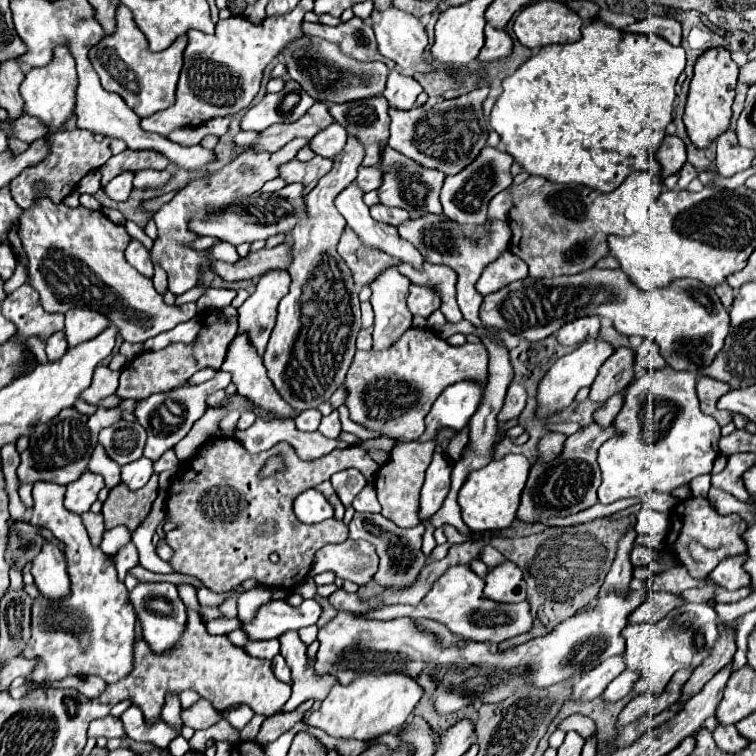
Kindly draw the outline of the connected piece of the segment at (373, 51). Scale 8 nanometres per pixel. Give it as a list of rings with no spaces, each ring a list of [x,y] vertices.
[[[353,17],[351,21],[341,23],[337,27],[327,27],[321,23],[317,23],[317,25],[303,23],[303,33],[327,39],[327,41],[339,45],[343,53],[347,53],[359,61],[385,61],[385,57],[377,49],[373,29],[367,23],[363,23],[359,17]]]

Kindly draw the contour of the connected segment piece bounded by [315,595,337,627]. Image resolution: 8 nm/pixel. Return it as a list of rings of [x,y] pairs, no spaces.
[[[315,595],[315,601],[317,601],[317,603],[321,603],[321,609],[323,609],[323,613],[321,613],[319,621],[317,621],[317,627],[321,627],[321,625],[325,625],[329,619],[333,619],[333,615],[337,613],[337,609],[335,609],[333,605],[329,605],[325,597],[319,597],[319,595]]]

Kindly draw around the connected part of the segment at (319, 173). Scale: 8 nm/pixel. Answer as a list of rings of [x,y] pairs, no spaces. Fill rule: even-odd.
[[[313,157],[311,163],[301,163],[297,159],[289,161],[281,167],[281,177],[287,183],[301,183],[305,187],[305,195],[317,185],[317,181],[331,169],[331,159]]]

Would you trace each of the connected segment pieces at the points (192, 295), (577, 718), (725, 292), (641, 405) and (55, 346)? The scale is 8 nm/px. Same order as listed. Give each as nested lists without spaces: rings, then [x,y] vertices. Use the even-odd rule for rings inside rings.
[[[209,282],[204,283],[201,286],[194,287],[184,294],[178,296],[175,301],[176,306],[181,306],[188,302],[196,302],[205,291],[210,287]]]
[[[571,715],[571,717],[567,717],[561,725],[559,725],[559,729],[561,731],[577,731],[577,733],[581,733],[581,737],[585,737],[585,739],[589,739],[589,737],[595,737],[597,735],[597,727],[595,727],[595,721],[593,719],[589,719],[589,717],[583,717],[583,715]]]
[[[723,283],[723,285],[715,287],[715,293],[717,293],[717,297],[721,299],[721,303],[725,305],[725,309],[729,311],[729,309],[731,309],[731,303],[733,303],[733,289],[731,289],[727,283]]]
[[[665,367],[655,373],[643,373],[625,389],[625,405],[615,417],[615,429],[619,435],[601,447],[597,457],[603,475],[603,483],[597,493],[603,505],[625,497],[643,497],[647,491],[671,493],[675,487],[689,483],[693,477],[711,473],[713,461],[719,455],[717,443],[721,437],[721,427],[711,415],[703,415],[699,411],[695,381],[697,377],[691,371],[671,371]]]
[[[57,331],[55,335],[51,335],[47,341],[45,341],[45,353],[47,353],[47,359],[49,361],[57,361],[65,355],[67,351],[67,341],[65,341],[65,335],[63,331]]]

